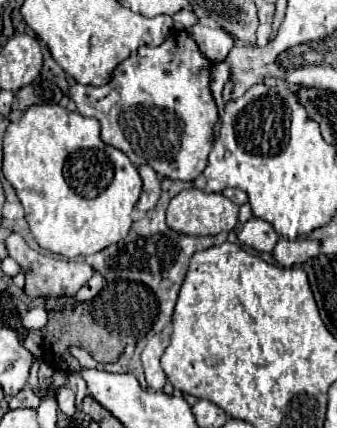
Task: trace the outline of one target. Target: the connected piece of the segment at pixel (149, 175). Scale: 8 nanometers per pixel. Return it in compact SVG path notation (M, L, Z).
M141 166L139 168L139 174L143 178L143 194L141 194L139 202L137 202L137 208L141 212L149 212L159 202L159 196L161 196L161 180L159 180L159 176L149 166Z

